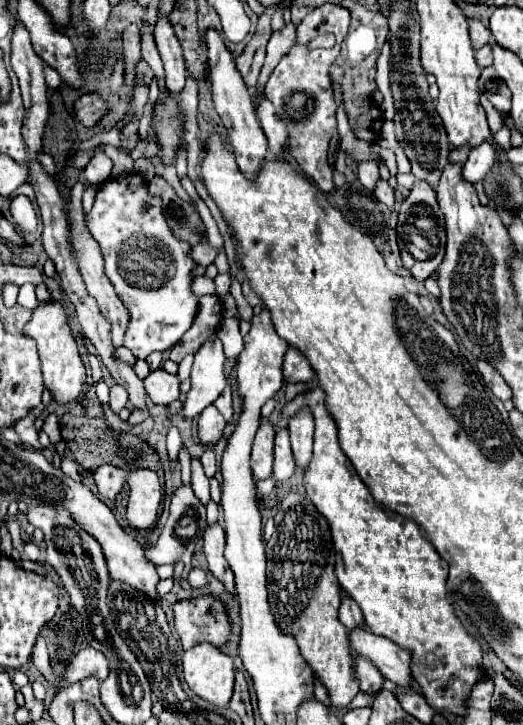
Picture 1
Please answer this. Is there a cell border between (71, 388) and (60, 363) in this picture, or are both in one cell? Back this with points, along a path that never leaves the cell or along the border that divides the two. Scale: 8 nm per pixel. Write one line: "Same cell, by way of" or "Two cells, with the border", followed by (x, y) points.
Same cell, by way of (58, 382)

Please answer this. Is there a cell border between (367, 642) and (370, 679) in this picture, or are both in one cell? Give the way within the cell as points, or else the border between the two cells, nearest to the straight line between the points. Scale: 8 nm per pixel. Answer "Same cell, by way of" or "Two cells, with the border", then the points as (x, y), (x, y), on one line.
Two cells, with the border (357, 656), (361, 655), (372, 660), (386, 679)

